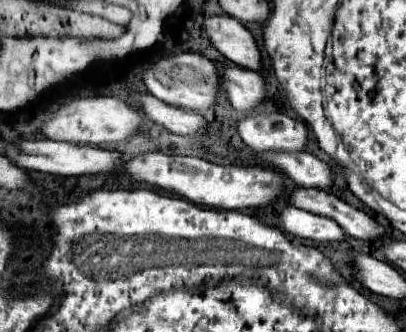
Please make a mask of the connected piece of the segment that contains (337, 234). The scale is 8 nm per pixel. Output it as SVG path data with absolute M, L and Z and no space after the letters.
M286 207L280 213L280 221L286 233L302 237L302 239L312 239L318 243L334 243L334 241L346 241L346 233L342 227L324 215L316 215L310 211L302 211L296 207Z

